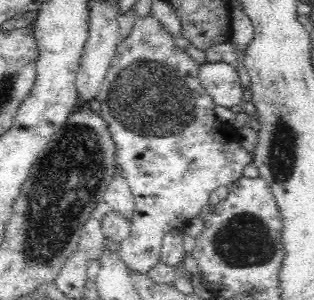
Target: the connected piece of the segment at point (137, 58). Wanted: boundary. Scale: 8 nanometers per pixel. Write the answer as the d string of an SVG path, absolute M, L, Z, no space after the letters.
M148 16L136 20L130 36L117 46L103 84L98 86L95 99L100 102L99 114L107 122L117 150L118 168L136 203L129 237L118 244L118 253L128 270L147 274L149 269L159 264L164 234L183 231L200 208L208 203L216 188L236 182L242 177L244 166L253 162L240 142L230 138L224 124L218 124L214 103L200 85L197 70L198 64L176 48L170 33L164 32L158 21Z

